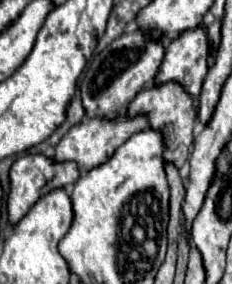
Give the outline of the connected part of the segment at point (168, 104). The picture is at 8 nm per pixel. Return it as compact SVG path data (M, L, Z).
M168 82L162 86L148 88L146 92L140 92L128 104L128 114L130 114L130 118L134 118L134 114L146 116L150 122L150 128L162 132L162 136L164 136L164 154L162 154L164 162L174 164L176 168L182 168L182 164L188 160L192 144L194 144L192 128L194 128L194 116L196 114L194 114L192 96L188 96L180 84Z

